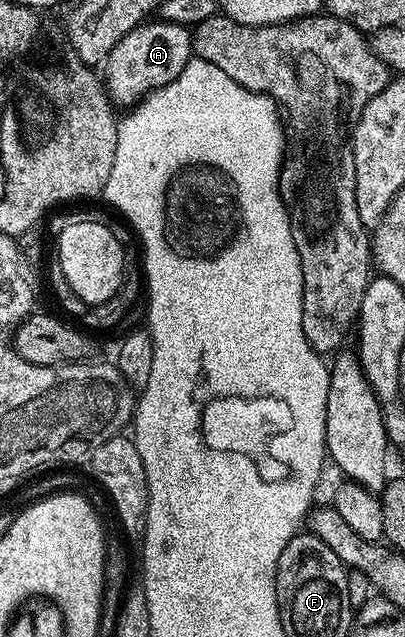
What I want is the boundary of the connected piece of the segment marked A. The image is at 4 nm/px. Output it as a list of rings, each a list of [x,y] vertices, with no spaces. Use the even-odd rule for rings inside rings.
[[[164,19],[153,20],[127,31],[127,35],[115,43],[108,59],[103,62],[103,84],[110,98],[118,104],[135,103],[153,90],[162,89],[181,74],[183,67],[187,67],[194,56],[193,35],[186,26]]]

